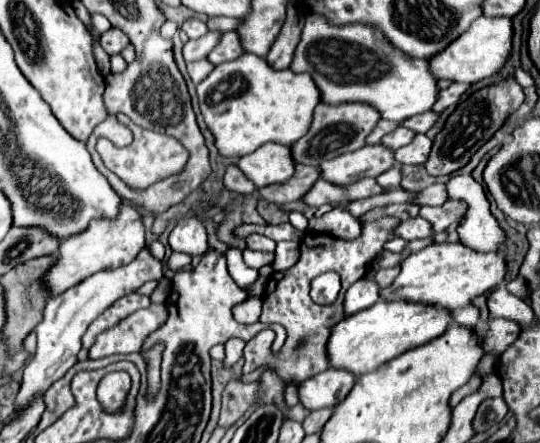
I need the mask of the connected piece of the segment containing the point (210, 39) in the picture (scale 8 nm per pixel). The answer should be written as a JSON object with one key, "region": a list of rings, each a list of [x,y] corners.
{"region":[[[209,30],[205,36],[201,36],[197,40],[189,40],[183,48],[185,60],[193,62],[193,60],[199,60],[199,58],[205,58],[213,50],[213,46],[219,44],[219,38],[221,38],[219,30]]]}

